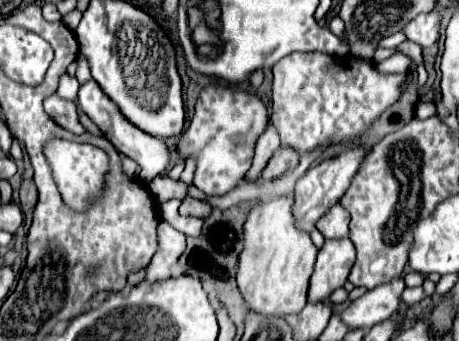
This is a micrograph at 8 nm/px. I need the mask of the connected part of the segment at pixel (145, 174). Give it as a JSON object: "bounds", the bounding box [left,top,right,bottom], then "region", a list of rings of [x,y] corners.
{"bounds":[79,80,171,182],"region":[[[89,80],[87,84],[83,84],[79,88],[79,102],[85,110],[85,114],[103,130],[105,138],[123,154],[127,154],[129,158],[133,158],[139,166],[141,166],[141,172],[139,172],[139,180],[143,182],[151,182],[155,176],[159,174],[165,174],[167,172],[167,166],[169,166],[169,160],[171,160],[171,152],[169,148],[165,146],[165,142],[161,138],[155,138],[147,132],[143,132],[141,128],[133,126],[125,116],[123,112],[119,110],[119,106],[107,98],[107,94],[103,90],[99,90],[99,84],[95,80]]]}

